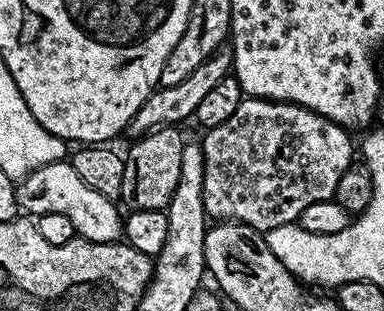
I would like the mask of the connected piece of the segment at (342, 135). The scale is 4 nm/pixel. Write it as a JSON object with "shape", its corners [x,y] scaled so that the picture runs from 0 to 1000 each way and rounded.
{"shape":[[[633,315],[622,328],[622,344],[612,350],[612,367],[602,367],[591,392],[542,415],[531,434],[534,441],[521,441],[518,460],[529,482],[529,662],[536,698],[555,714],[609,707],[685,749],[703,746],[708,733],[724,733],[740,720],[781,711],[789,675],[799,675],[799,662],[820,662],[820,650],[870,640],[878,627],[883,572],[893,572],[893,559],[924,524],[924,450],[909,441],[917,434],[901,415],[872,392],[849,386],[828,360],[813,360],[807,347],[781,347],[773,334],[750,334],[734,322]]]}

